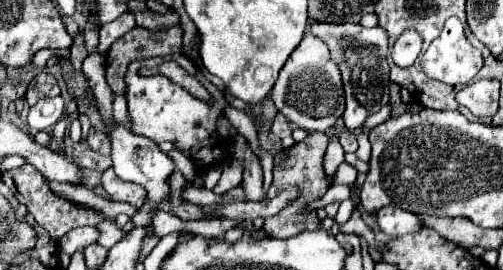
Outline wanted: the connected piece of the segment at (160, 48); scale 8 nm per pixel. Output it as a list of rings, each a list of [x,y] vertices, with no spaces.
[[[175,26],[167,32],[149,32],[133,28],[117,38],[107,52],[107,84],[117,96],[125,96],[125,72],[133,60],[179,54],[183,50],[183,28]]]

